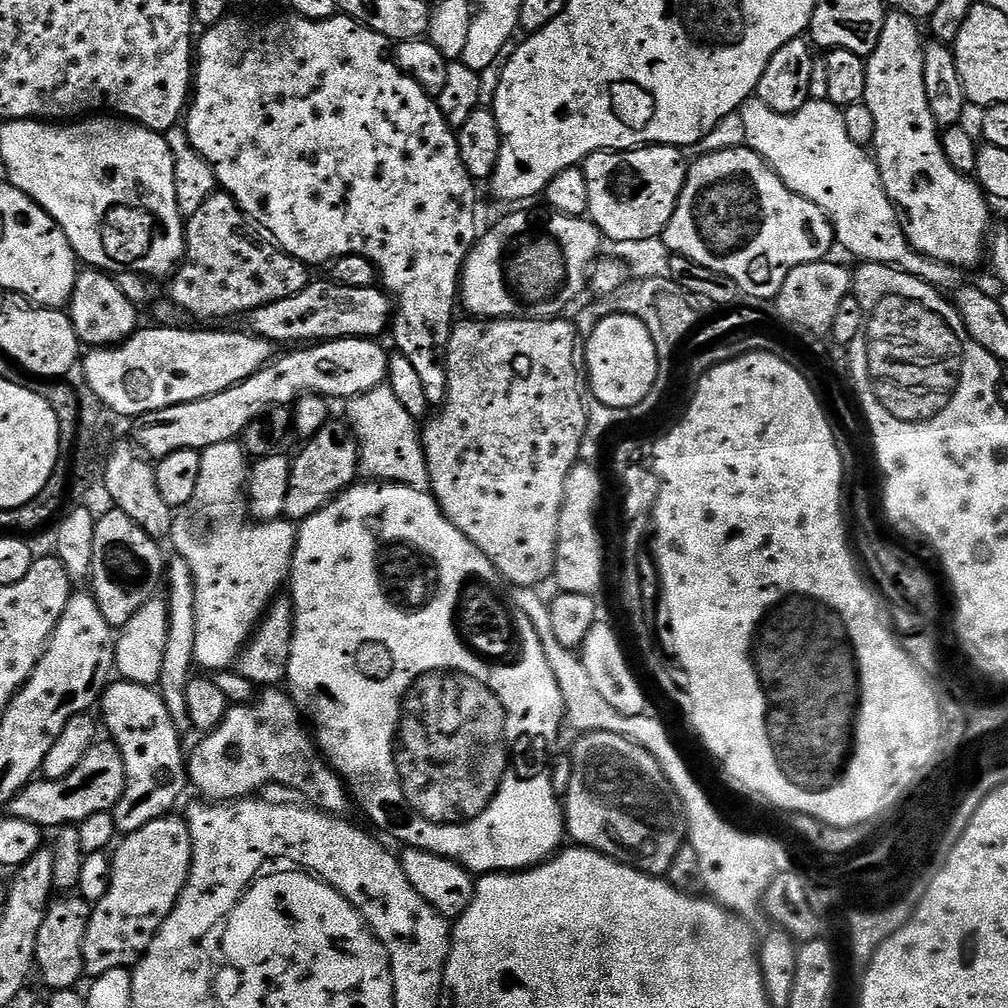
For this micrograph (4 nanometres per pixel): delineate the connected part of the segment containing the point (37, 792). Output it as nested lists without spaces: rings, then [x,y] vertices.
[[[104,738],[92,744],[90,750],[66,778],[46,780],[37,778],[21,790],[6,806],[7,815],[34,822],[40,829],[59,830],[65,826],[79,826],[90,814],[111,812],[122,798],[126,786],[126,766],[122,754],[112,743]]]

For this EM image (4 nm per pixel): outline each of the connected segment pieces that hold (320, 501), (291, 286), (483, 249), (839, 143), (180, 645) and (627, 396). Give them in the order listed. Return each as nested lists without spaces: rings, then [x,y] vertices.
[[[326,422],[303,441],[304,449],[290,460],[290,482],[286,486],[284,516],[293,522],[310,518],[336,496],[357,483],[360,447],[347,423]]]
[[[217,190],[210,194],[210,198],[206,198],[206,202],[202,202],[202,206],[198,206],[198,210],[194,210],[192,216],[187,217],[184,225],[184,258],[180,261],[179,268],[172,273],[170,277],[170,283],[168,292],[170,295],[171,303],[175,304],[180,309],[181,313],[185,317],[193,316],[196,320],[224,320],[227,316],[240,316],[243,317],[249,312],[253,312],[255,308],[260,308],[263,304],[269,304],[270,302],[278,302],[282,298],[290,298],[294,294],[298,294],[310,283],[310,272],[309,265],[303,264],[301,260],[295,260],[290,254],[286,254],[280,249],[280,245],[264,231],[260,225],[256,224],[252,220],[249,220],[244,215],[244,211],[238,207],[234,202],[234,198],[229,192],[223,190]]]
[[[551,210],[512,212],[481,235],[464,259],[458,300],[469,317],[555,320],[576,300],[601,255],[602,237],[591,219]]]
[[[753,98],[746,101],[738,111],[746,126],[745,145],[753,152],[757,152],[776,171],[778,178],[782,178],[782,182],[791,192],[814,202],[814,206],[818,206],[818,210],[826,214],[826,218],[832,223],[832,235],[839,247],[841,244],[850,255],[857,256],[857,261],[869,264],[891,264],[893,268],[917,276],[919,280],[931,284],[934,288],[955,290],[961,287],[961,269],[932,260],[929,256],[912,249],[906,234],[900,228],[897,210],[882,186],[882,178],[875,159],[870,155],[868,148],[858,146],[858,142],[850,142],[846,134],[844,113],[836,105],[831,104],[828,99],[809,100],[802,106],[802,110],[783,116],[772,112],[770,106]]]
[[[173,555],[166,568],[166,588],[168,584],[168,633],[166,634],[166,654],[162,662],[162,674],[158,691],[166,706],[166,714],[182,734],[193,731],[190,710],[186,707],[186,686],[194,679],[194,634],[196,633],[196,591],[190,566],[181,558]]]
[[[608,315],[598,322],[585,344],[582,360],[588,363],[586,380],[592,383],[591,395],[607,407],[635,410],[659,381],[659,352],[648,327],[637,316]]]

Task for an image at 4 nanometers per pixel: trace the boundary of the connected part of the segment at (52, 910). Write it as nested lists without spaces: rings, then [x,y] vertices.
[[[64,894],[49,903],[42,918],[42,930],[38,930],[36,963],[38,976],[44,979],[48,990],[75,989],[80,979],[85,979],[82,942],[86,938],[86,926],[90,922],[92,904],[79,894]]]

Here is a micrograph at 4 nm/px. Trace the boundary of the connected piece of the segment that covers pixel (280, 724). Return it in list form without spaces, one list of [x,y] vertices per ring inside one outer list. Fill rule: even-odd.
[[[264,690],[248,704],[229,707],[219,726],[201,740],[204,741],[187,757],[186,776],[205,801],[252,798],[267,784],[281,784],[305,796],[300,798],[321,812],[347,813],[344,811],[350,805],[350,793],[324,759],[313,733],[306,727],[305,717],[287,691]]]

